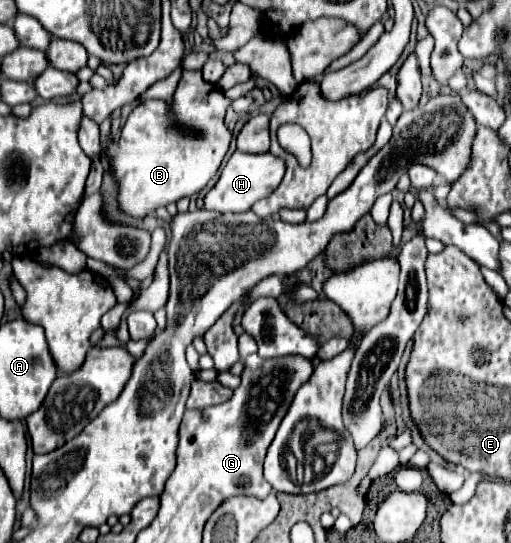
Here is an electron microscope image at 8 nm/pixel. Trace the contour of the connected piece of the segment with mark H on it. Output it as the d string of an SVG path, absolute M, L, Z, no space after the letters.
M234 152L230 160L226 162L218 182L210 188L206 194L206 210L214 212L246 212L250 206L274 192L278 184L282 182L284 176L284 160L272 156L270 152L266 154L244 154L244 152Z

